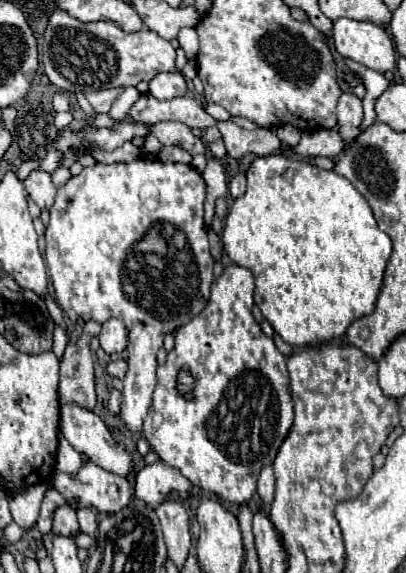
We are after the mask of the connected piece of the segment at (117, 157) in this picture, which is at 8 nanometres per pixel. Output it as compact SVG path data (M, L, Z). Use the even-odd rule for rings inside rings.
M132 142L122 144L120 148L116 148L114 152L104 152L104 150L96 150L92 152L96 162L104 162L104 164L112 164L112 162L132 162L136 158L142 156L142 150L136 148Z

